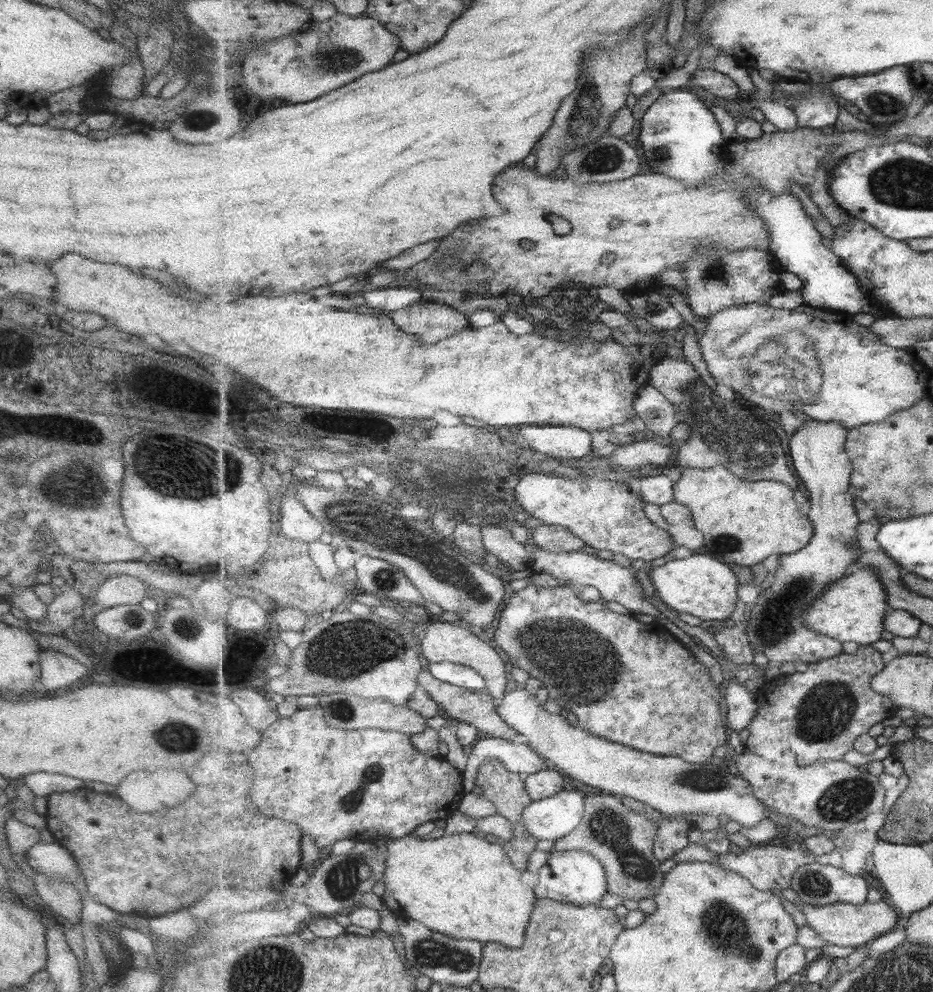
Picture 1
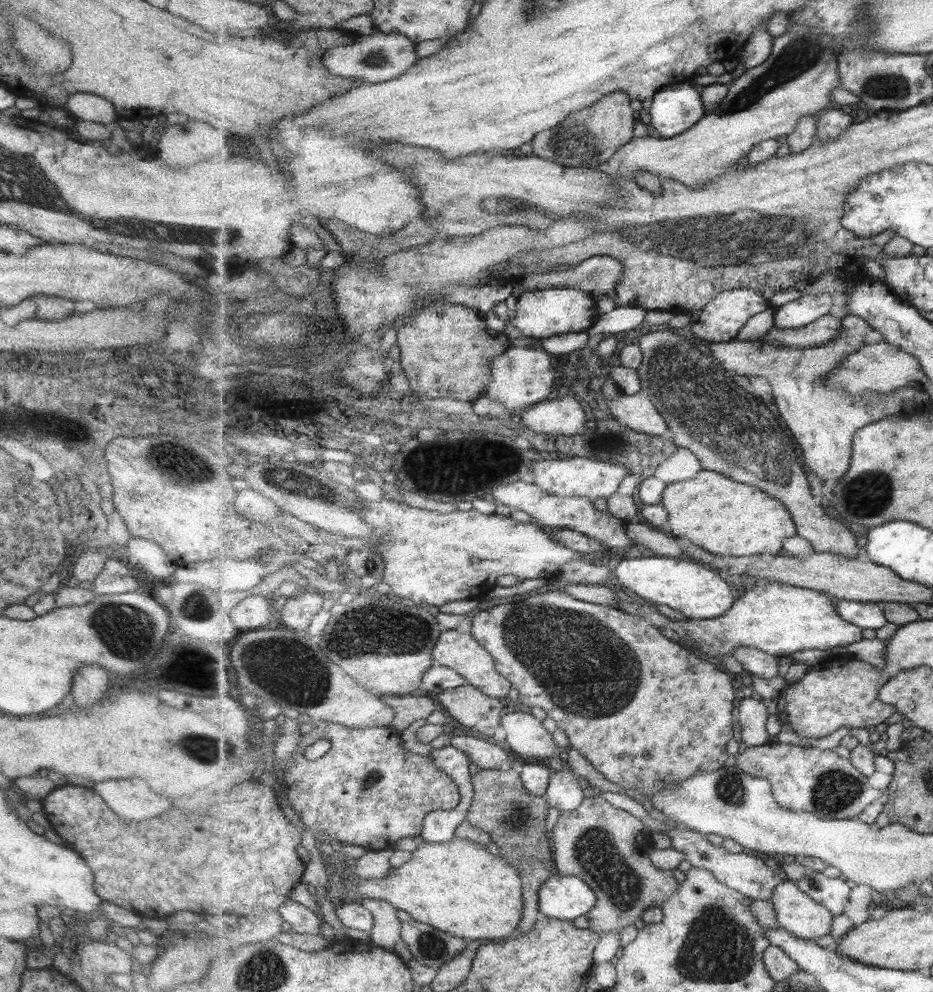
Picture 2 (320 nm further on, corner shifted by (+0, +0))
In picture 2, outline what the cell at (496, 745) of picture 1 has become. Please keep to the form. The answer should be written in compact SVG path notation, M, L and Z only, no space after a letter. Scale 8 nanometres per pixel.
M452 736L450 744L463 750L470 758L470 762L481 769L499 769L513 758L514 753L506 748L501 748L497 743L491 744L483 739L473 736Z

